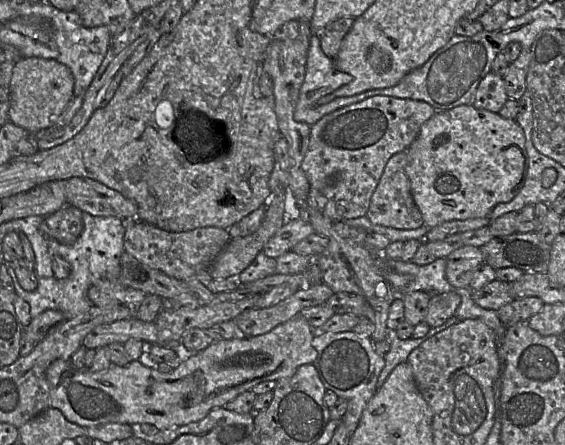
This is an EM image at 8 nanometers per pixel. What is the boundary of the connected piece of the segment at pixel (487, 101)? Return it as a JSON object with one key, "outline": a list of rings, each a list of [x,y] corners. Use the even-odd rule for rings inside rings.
{"outline":[[[490,71],[479,83],[473,105],[499,113],[507,99],[504,78]]]}

